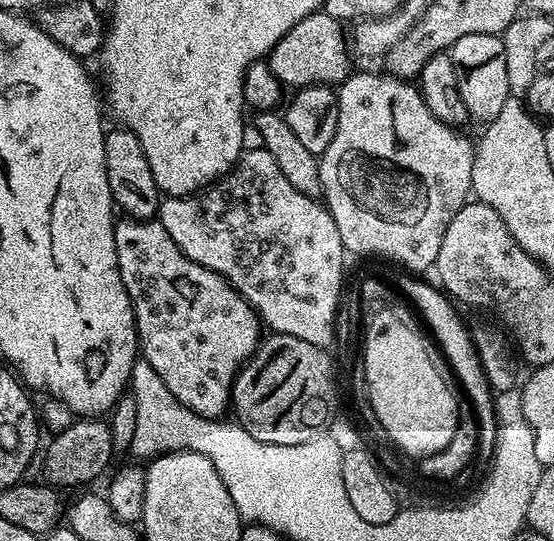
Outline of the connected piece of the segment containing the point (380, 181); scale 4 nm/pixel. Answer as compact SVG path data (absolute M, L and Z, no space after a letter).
M387 71L381 73L353 72L346 80L341 81L336 95L338 99L338 127L334 139L330 139L330 147L319 154L320 178L322 179L323 204L328 206L330 215L334 219L334 227L338 227L338 235L342 235L342 243L349 254L352 253L377 253L380 257L389 257L400 265L405 265L408 271L431 270L438 259L438 247L442 247L442 235L446 235L446 227L450 227L450 219L458 215L460 208L466 204L472 193L472 168L474 167L473 138L463 137L463 132L457 131L453 126L438 119L434 111L424 102L424 96L411 80L394 77Z

